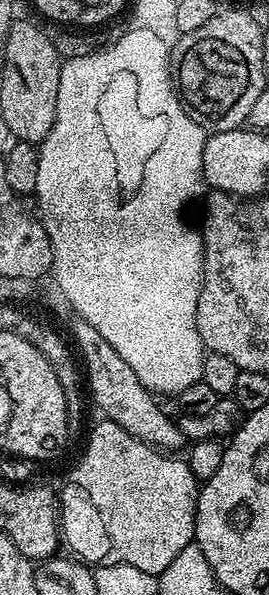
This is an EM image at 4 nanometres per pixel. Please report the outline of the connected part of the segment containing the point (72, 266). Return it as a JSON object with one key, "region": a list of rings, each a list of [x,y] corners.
{"region":[[[126,29],[124,36],[105,50],[95,52],[91,56],[75,56],[64,59],[61,63],[61,87],[55,112],[55,124],[51,124],[51,132],[39,143],[39,184],[35,201],[39,211],[39,225],[47,232],[51,240],[53,253],[52,277],[57,279],[58,288],[63,290],[66,303],[73,305],[76,317],[80,321],[91,324],[123,360],[131,367],[131,372],[139,376],[139,380],[154,395],[169,394],[176,396],[183,388],[191,388],[191,384],[201,381],[203,360],[207,353],[197,327],[197,301],[201,291],[201,269],[205,252],[201,248],[201,236],[193,230],[181,217],[185,214],[189,202],[202,197],[203,148],[207,132],[181,107],[181,102],[173,91],[173,77],[169,74],[169,56],[171,50],[155,33],[147,30]]]}

